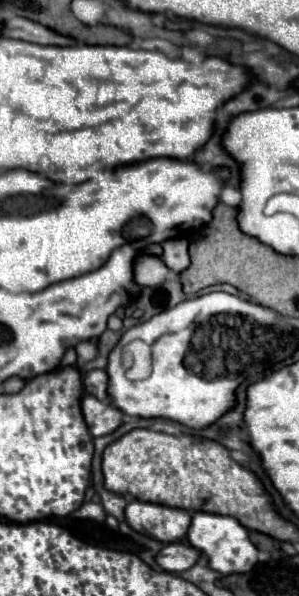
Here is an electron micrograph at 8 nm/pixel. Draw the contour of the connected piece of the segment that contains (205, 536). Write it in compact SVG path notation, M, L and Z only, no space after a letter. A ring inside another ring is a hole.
M196 513L188 529L188 541L194 549L202 551L208 557L208 567L218 573L248 573L258 563L258 549L248 537L248 529L242 527L234 517L214 515L214 513Z

